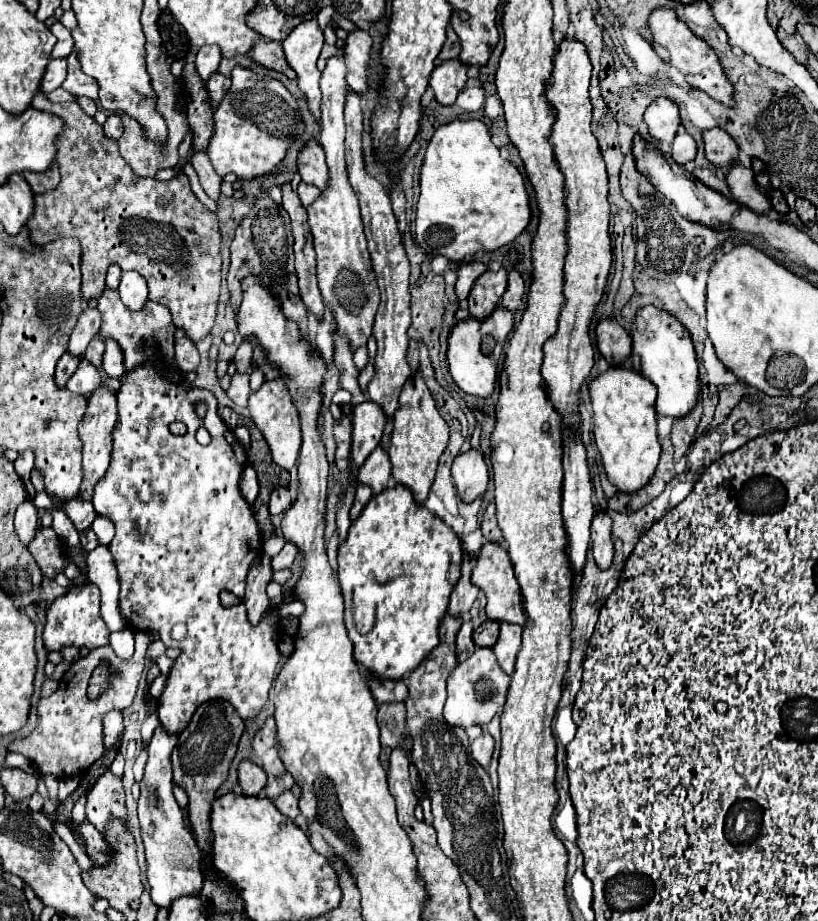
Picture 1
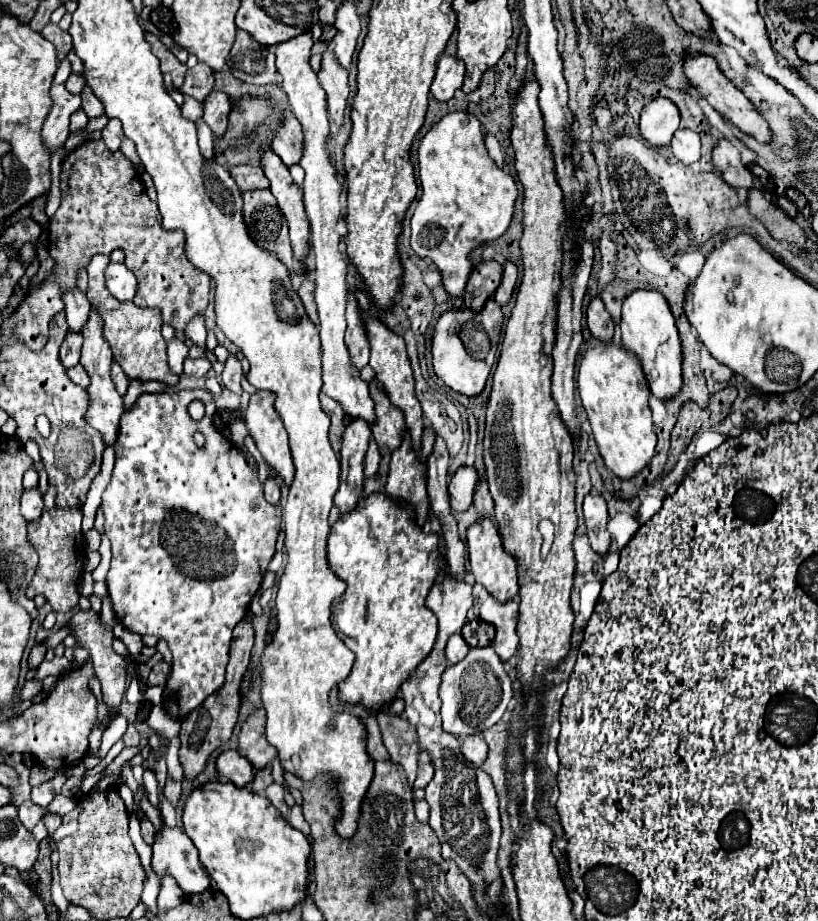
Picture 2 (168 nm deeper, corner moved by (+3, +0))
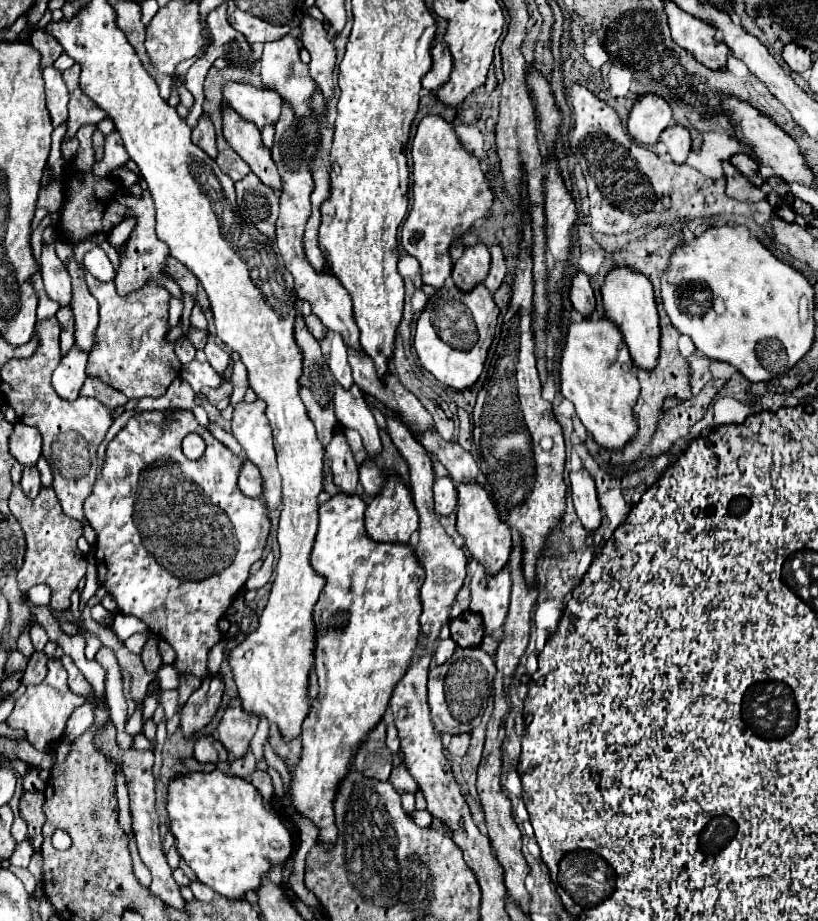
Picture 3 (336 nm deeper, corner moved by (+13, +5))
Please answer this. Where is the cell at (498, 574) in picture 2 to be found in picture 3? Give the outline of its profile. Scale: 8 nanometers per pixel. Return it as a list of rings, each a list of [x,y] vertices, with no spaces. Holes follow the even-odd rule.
[[[464,483],[458,487],[458,519],[456,519],[456,531],[464,537],[466,549],[470,551],[472,559],[476,559],[488,575],[496,575],[502,571],[508,563],[510,551],[512,551],[512,533],[510,529],[498,519],[498,513],[494,511],[494,505],[478,483]]]

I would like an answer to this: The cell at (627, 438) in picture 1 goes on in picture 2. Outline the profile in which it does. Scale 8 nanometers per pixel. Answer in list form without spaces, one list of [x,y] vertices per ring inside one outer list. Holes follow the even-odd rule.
[[[600,342],[598,346],[588,348],[580,360],[576,382],[606,468],[618,478],[632,478],[652,460],[656,448],[656,432],[652,412],[648,408],[650,390],[640,368],[640,360],[622,346]]]

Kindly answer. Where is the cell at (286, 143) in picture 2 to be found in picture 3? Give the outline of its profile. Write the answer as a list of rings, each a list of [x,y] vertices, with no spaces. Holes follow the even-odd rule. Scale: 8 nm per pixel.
[[[226,83],[224,97],[228,105],[246,121],[254,123],[258,129],[266,125],[276,125],[282,111],[282,97],[270,89],[258,89],[254,85]]]

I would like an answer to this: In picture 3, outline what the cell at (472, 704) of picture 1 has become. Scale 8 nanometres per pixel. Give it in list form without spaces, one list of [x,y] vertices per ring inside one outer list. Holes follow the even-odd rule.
[[[456,647],[454,655],[428,673],[428,705],[432,725],[438,733],[470,733],[480,721],[488,699],[492,697],[492,681],[496,675],[494,659],[482,647]]]

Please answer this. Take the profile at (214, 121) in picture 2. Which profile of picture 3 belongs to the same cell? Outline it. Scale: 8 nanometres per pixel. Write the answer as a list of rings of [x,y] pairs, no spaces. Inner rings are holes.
[[[202,113],[196,127],[192,129],[192,143],[204,149],[212,159],[218,155],[216,151],[216,135],[214,135],[214,125],[208,117],[208,113]]]

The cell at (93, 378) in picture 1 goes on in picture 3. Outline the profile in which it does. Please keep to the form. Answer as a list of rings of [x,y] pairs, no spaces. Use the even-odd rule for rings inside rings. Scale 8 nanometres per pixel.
[[[72,347],[70,353],[62,357],[60,365],[52,375],[52,385],[60,397],[68,401],[78,397],[80,387],[86,379],[86,359],[88,355],[84,351],[78,351],[76,347]]]

